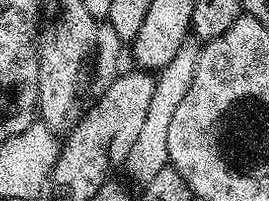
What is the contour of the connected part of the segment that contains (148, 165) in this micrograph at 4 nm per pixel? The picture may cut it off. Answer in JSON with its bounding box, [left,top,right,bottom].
[123,39,200,185]

